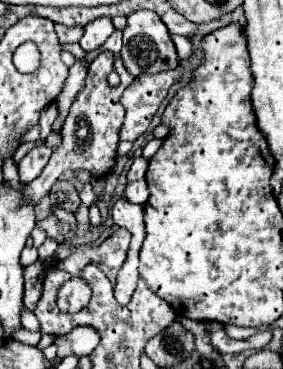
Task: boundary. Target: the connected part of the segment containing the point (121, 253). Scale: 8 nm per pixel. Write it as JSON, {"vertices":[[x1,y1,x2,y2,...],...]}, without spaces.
{"vertices":[[117,227,101,245,77,247,75,253,71,253,67,259,61,259,55,269,63,269,75,277,87,263,104,264,119,269,125,261,129,241,131,241,131,233,127,229]]}

